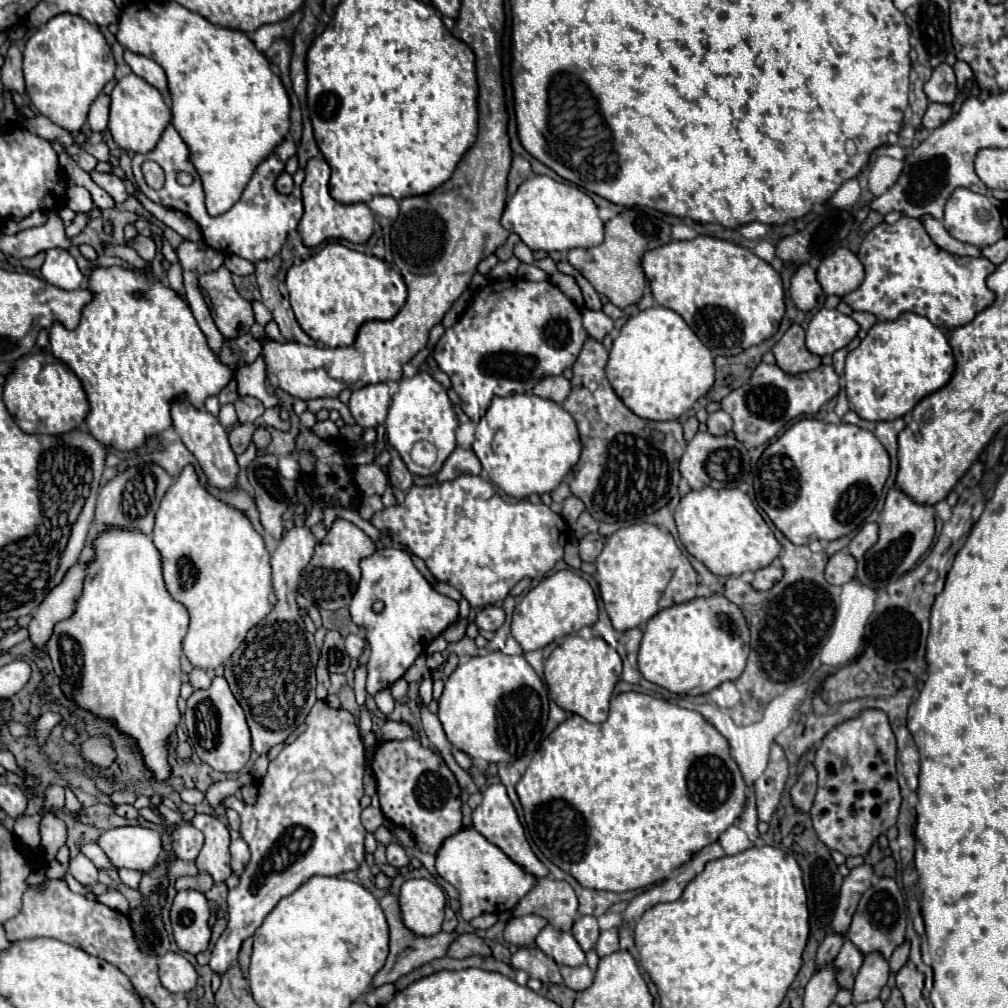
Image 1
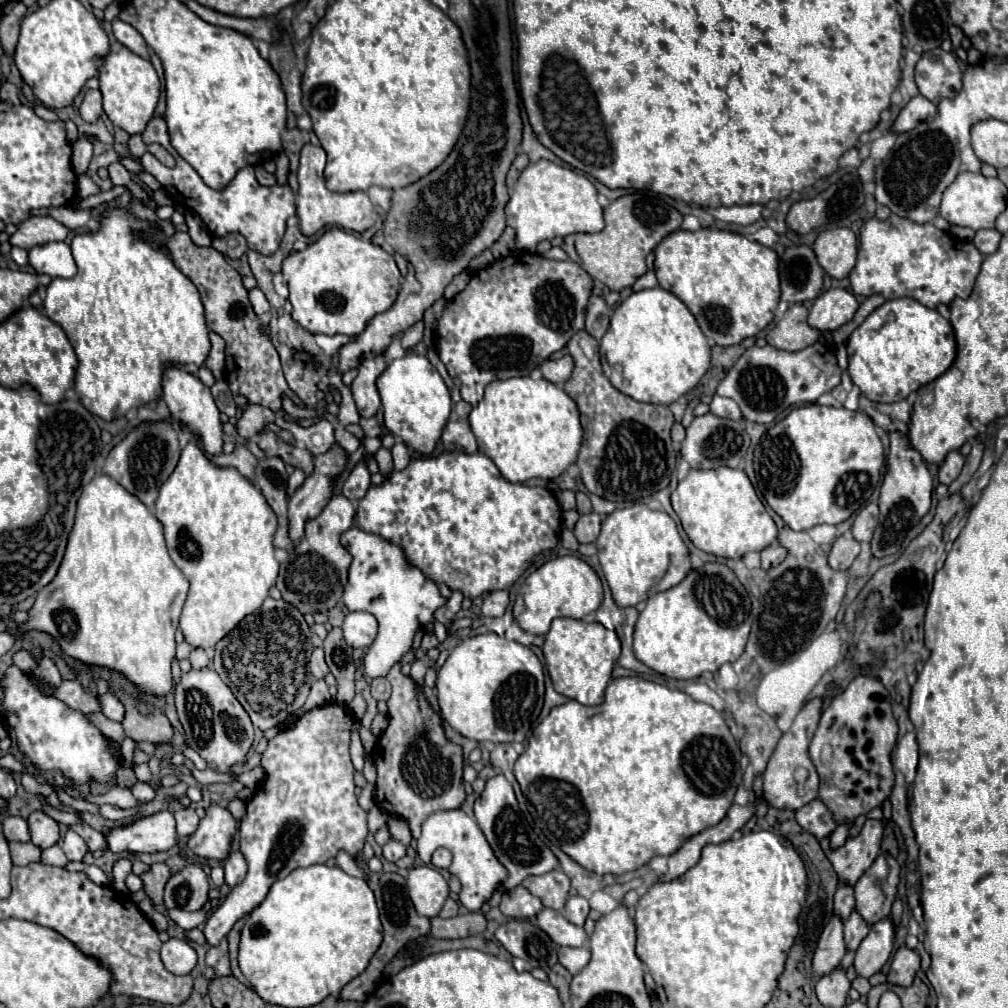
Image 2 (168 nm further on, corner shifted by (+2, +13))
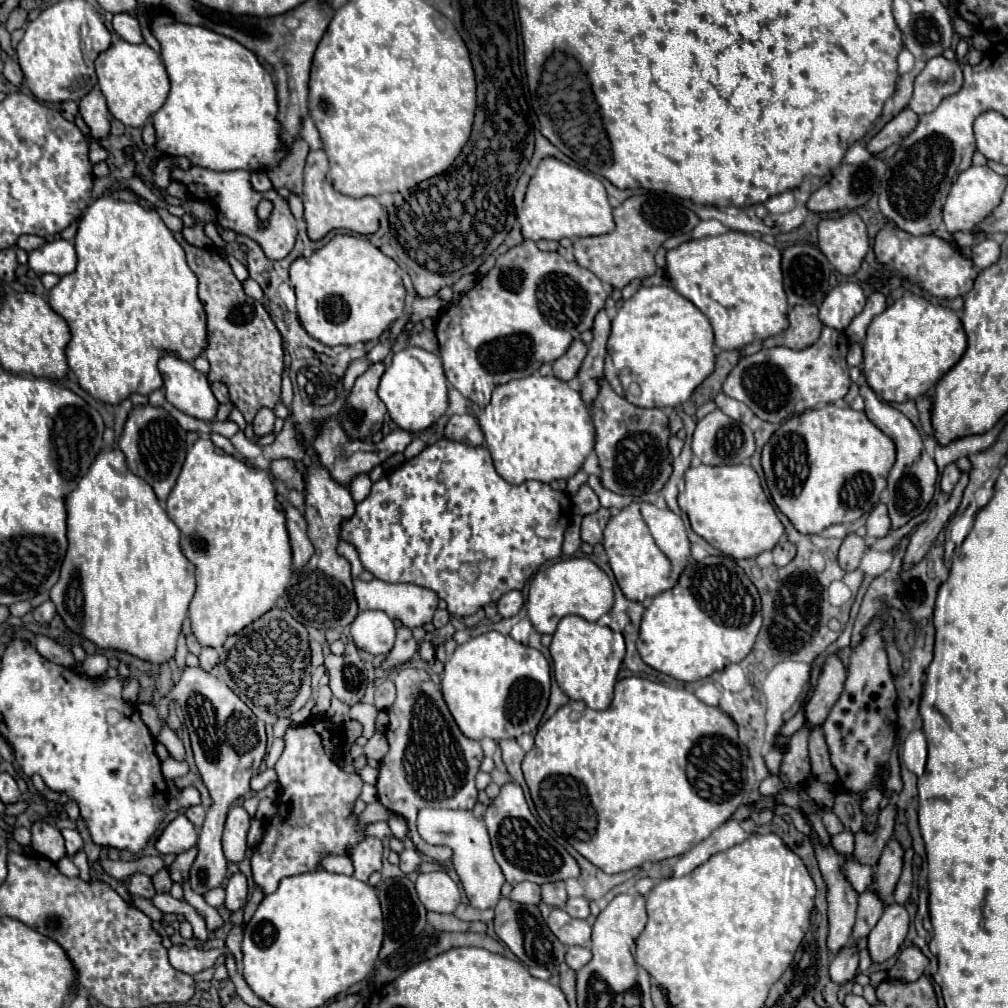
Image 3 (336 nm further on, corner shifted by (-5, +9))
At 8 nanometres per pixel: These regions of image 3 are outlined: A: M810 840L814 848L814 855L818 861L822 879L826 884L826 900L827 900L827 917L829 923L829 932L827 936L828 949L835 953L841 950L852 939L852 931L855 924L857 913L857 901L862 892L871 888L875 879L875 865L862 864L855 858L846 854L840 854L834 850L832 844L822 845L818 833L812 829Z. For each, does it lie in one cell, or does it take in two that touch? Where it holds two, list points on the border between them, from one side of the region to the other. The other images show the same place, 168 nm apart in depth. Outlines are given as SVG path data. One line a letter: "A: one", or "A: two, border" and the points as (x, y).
A: two, border (849, 857), (844, 864), (844, 874), (858, 895)

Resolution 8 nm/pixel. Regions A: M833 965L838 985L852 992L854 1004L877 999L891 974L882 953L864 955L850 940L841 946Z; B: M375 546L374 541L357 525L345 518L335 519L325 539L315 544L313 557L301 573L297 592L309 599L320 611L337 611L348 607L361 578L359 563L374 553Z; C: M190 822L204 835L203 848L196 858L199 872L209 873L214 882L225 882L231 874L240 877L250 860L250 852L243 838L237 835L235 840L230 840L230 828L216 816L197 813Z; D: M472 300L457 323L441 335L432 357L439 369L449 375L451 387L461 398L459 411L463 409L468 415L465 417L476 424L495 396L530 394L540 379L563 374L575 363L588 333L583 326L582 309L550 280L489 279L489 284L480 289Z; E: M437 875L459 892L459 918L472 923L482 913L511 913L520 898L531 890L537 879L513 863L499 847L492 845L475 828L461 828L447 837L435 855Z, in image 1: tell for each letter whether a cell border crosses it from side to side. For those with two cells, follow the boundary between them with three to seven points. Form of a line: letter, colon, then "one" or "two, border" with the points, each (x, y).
A: two, border (864, 955), (854, 976), (851, 991)
B: one
C: two, border (230, 840), (229, 866), (232, 873)
D: one
E: one

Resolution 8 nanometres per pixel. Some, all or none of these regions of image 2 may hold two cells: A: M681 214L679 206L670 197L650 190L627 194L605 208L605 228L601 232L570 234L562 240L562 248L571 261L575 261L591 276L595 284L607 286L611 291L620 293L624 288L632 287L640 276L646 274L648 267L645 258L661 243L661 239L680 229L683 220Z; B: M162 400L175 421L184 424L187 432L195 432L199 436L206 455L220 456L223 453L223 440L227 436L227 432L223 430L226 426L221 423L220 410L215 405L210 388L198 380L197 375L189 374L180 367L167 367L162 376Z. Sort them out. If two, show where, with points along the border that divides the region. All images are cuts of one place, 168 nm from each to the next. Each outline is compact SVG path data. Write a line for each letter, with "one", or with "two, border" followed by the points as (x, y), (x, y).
A: one
B: one

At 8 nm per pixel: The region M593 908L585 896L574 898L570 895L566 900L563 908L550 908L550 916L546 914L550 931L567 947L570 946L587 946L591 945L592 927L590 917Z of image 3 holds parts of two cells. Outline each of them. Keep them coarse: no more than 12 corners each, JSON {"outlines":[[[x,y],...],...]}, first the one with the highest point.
{"outlines":[[[570,895],[563,909],[571,918],[590,920],[592,904]],[[563,908],[546,914],[550,931],[567,947],[591,945],[590,920]]]}

